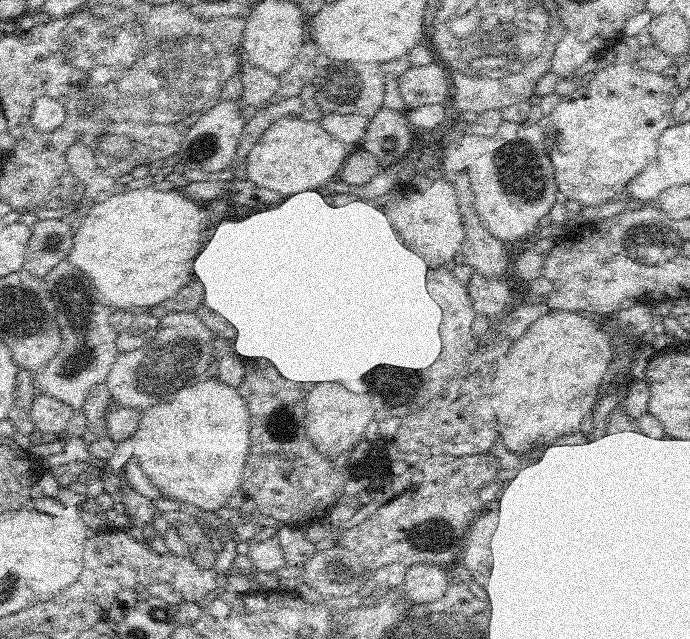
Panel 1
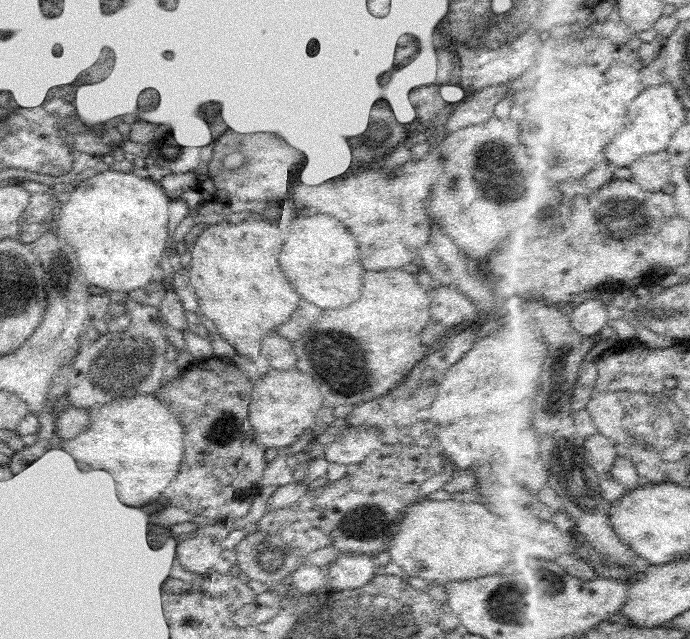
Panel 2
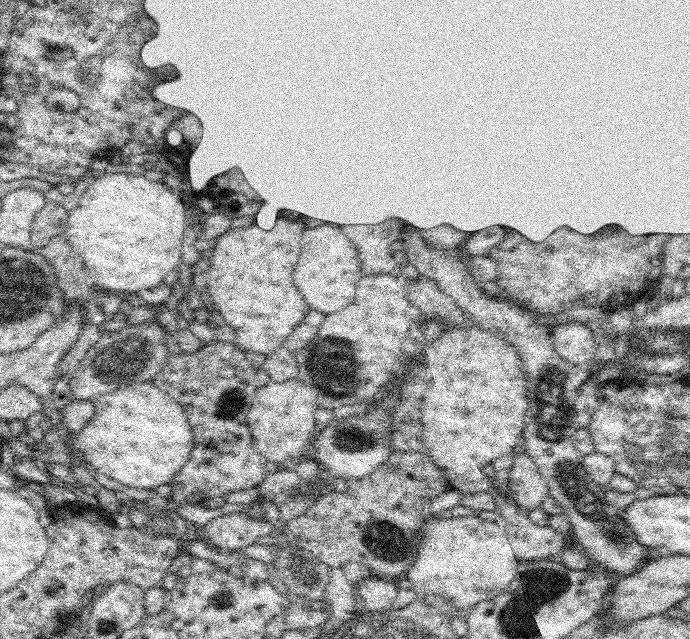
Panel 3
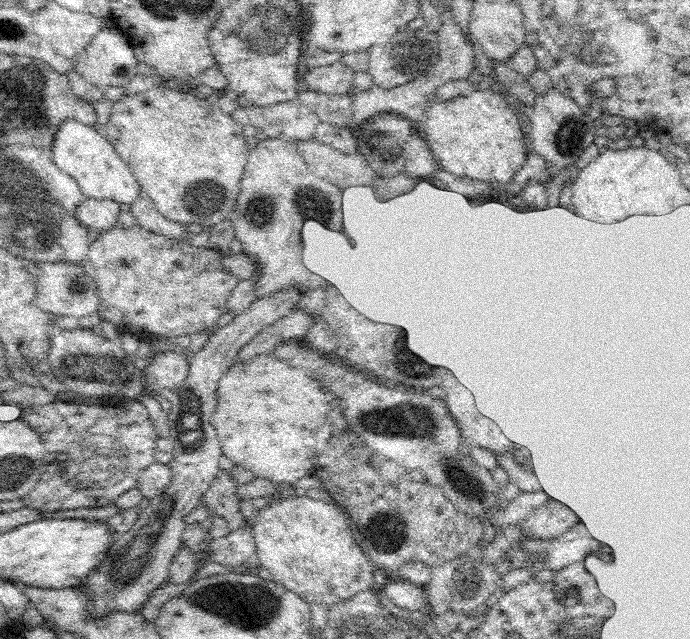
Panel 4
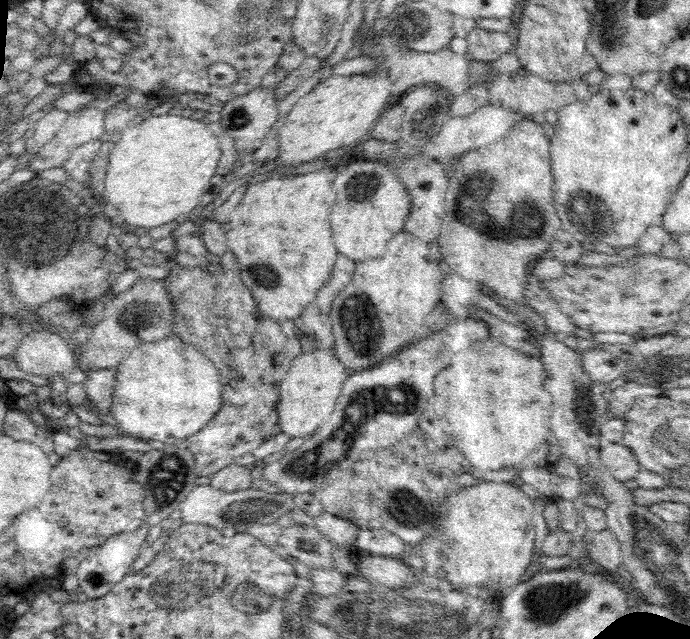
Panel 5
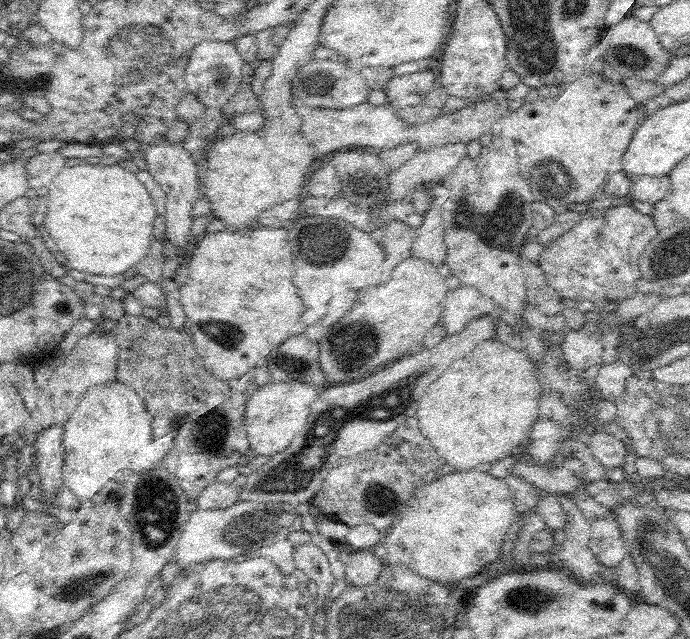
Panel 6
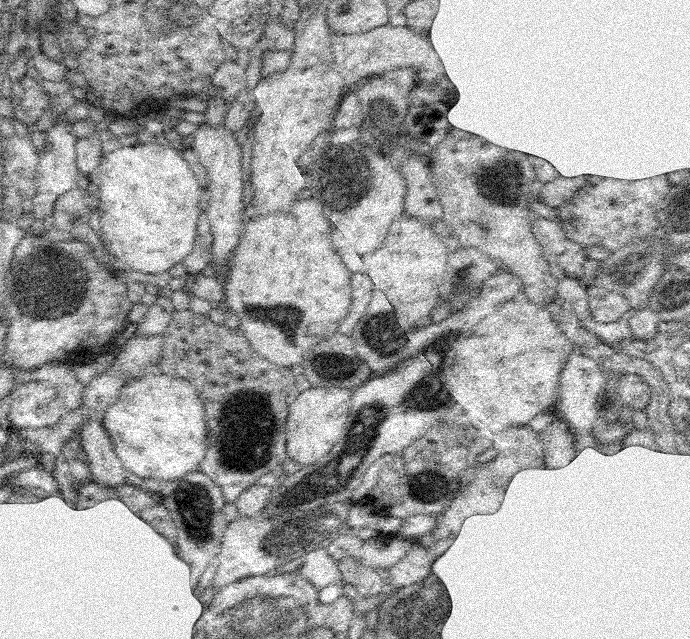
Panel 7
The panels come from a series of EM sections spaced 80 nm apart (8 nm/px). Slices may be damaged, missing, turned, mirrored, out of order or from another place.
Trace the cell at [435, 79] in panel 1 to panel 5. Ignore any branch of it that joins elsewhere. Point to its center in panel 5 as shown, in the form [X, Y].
[483, 46]

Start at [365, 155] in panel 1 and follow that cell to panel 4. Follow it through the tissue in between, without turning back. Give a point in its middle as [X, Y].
[419, 161]

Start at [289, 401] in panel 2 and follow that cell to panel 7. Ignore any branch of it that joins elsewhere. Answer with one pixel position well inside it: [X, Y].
[317, 418]

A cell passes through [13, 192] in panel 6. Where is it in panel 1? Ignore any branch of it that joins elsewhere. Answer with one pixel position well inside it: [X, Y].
[5, 253]

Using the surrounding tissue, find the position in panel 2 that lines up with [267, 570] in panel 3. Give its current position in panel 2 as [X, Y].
[234, 566]

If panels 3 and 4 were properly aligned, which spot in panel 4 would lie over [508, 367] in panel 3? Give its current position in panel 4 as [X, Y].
[222, 386]

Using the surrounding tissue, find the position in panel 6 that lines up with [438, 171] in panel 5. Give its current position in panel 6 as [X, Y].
[399, 218]

